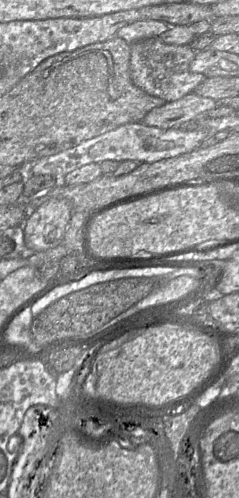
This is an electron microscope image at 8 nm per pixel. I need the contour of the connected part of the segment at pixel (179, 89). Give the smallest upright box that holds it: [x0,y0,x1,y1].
[130,37,206,102]

